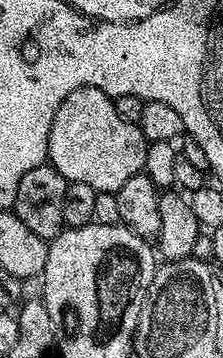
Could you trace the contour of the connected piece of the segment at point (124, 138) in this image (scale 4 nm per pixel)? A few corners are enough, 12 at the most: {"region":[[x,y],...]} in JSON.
{"region":[[114,99],[59,104],[48,161],[68,183],[115,192],[145,169]]}

